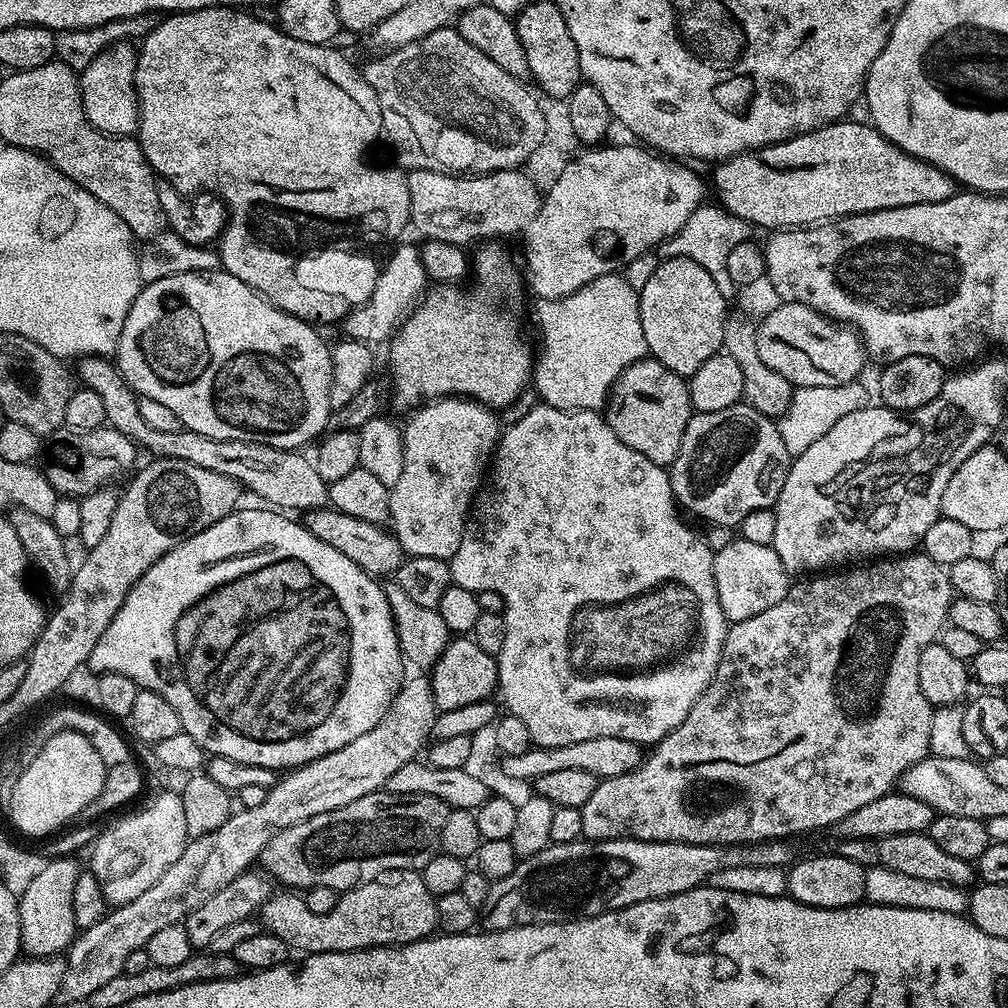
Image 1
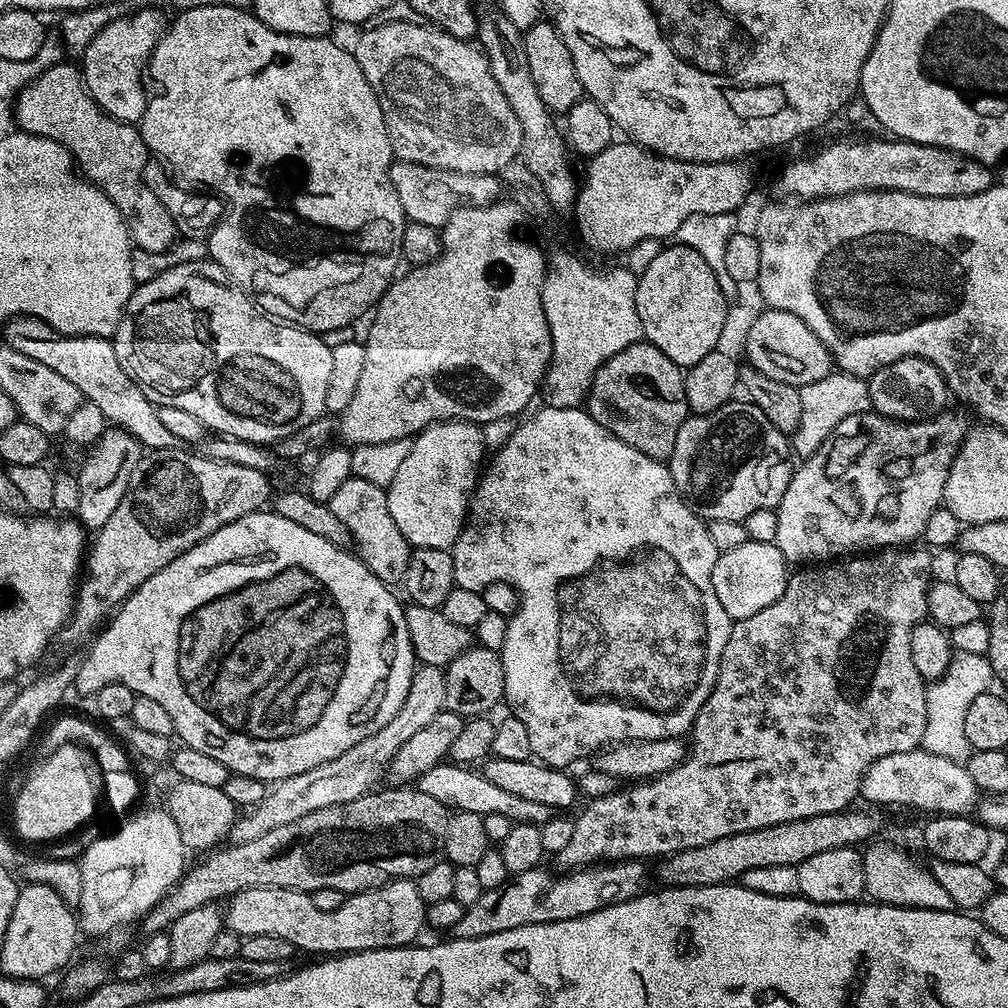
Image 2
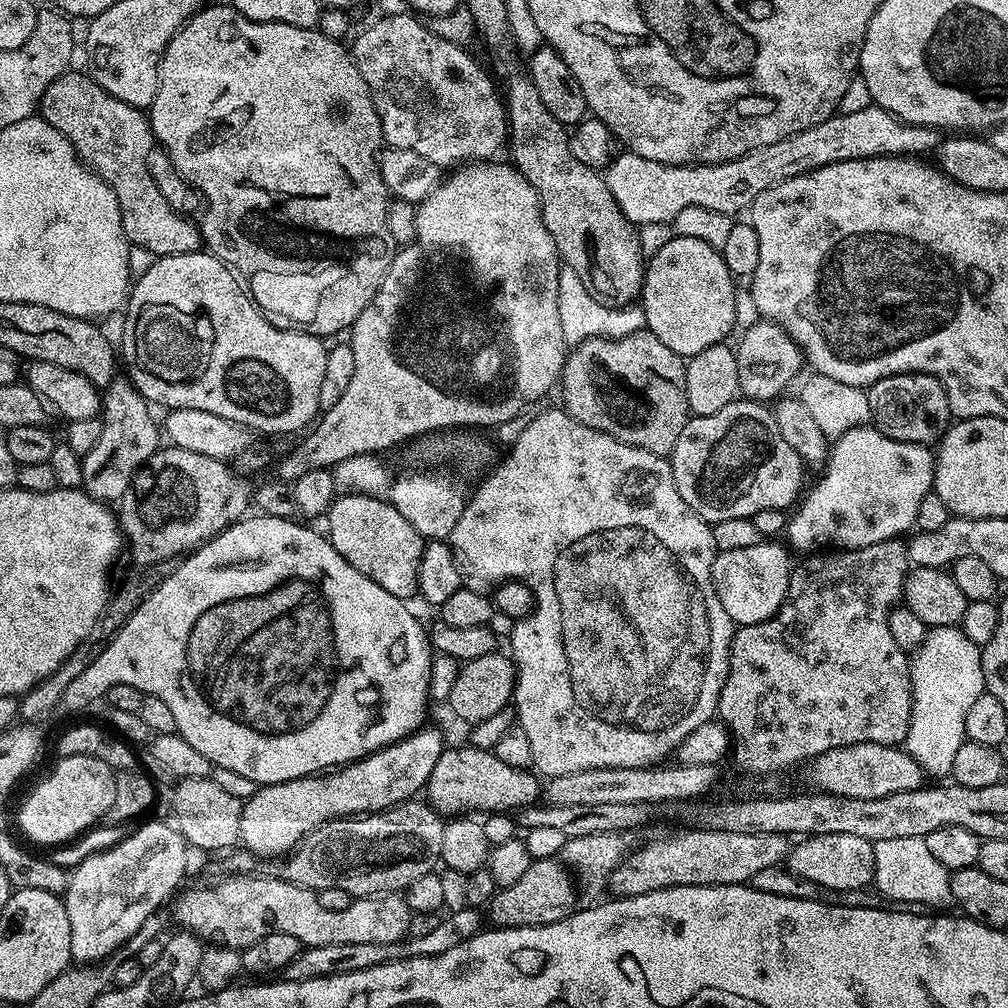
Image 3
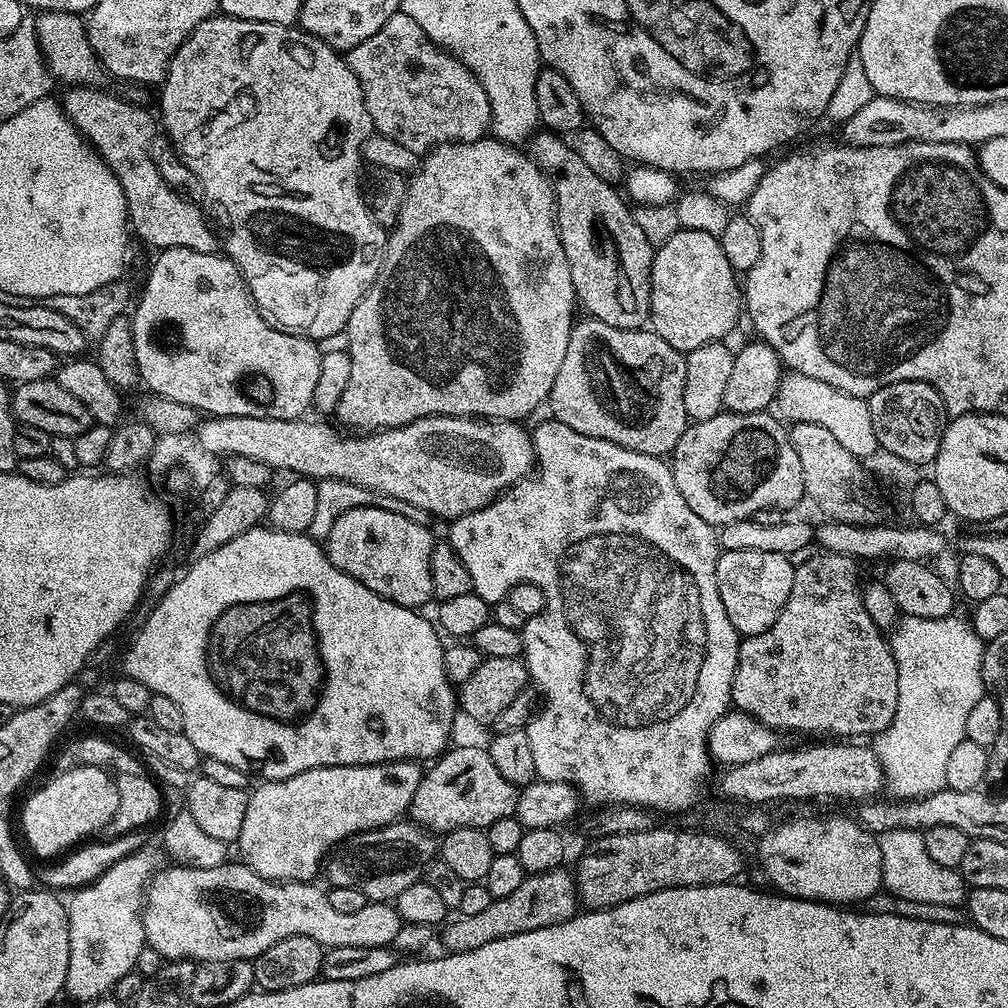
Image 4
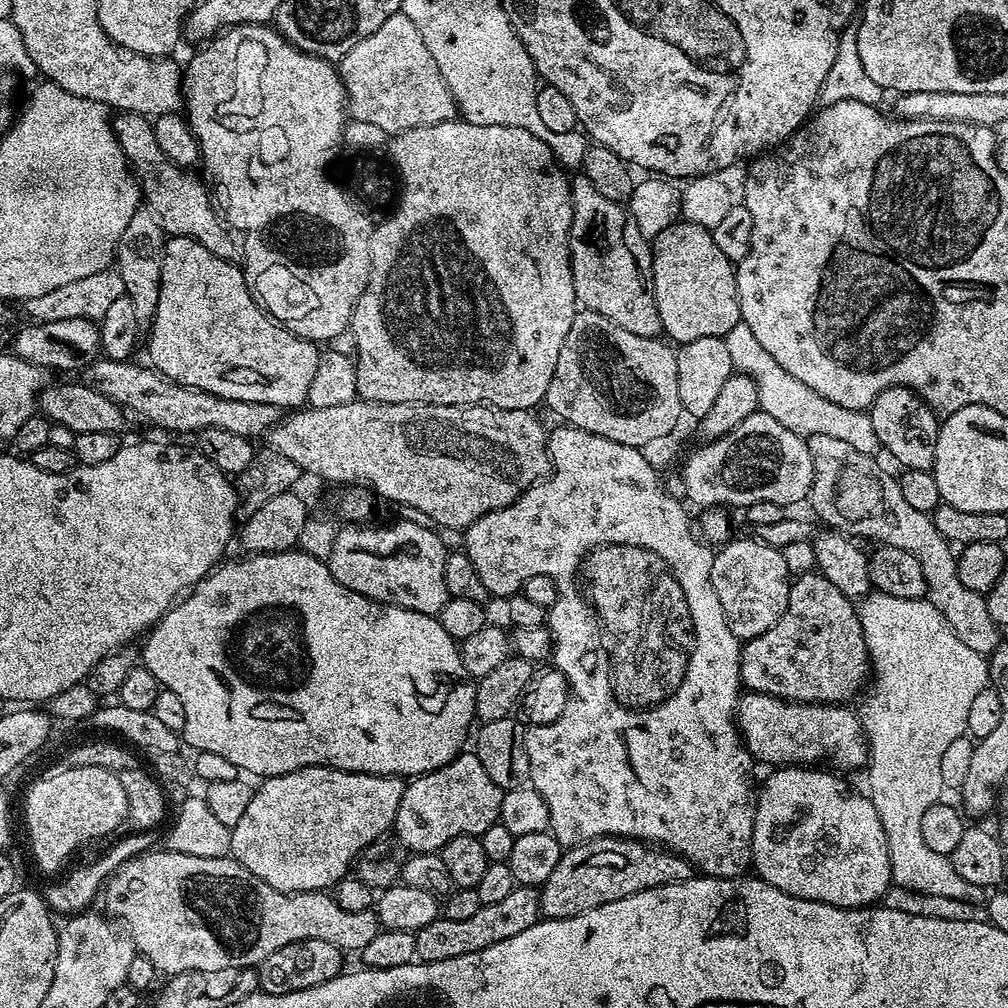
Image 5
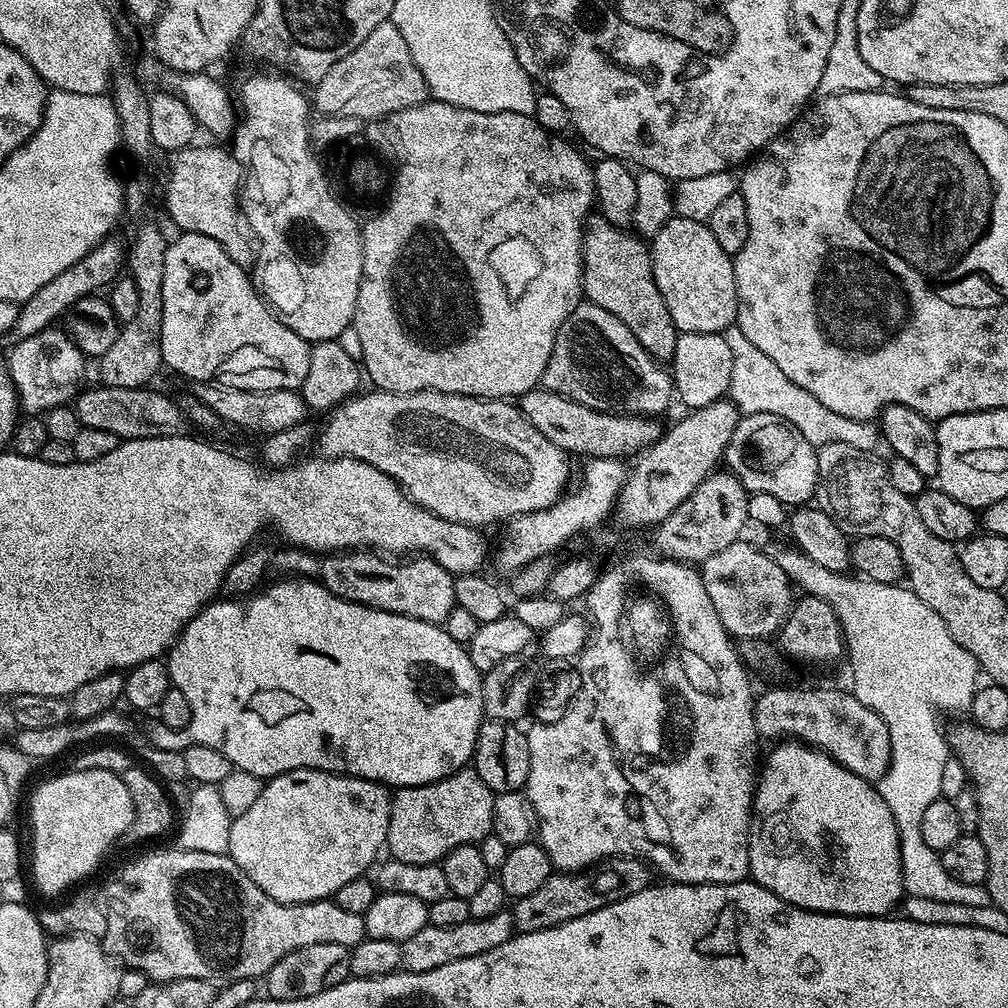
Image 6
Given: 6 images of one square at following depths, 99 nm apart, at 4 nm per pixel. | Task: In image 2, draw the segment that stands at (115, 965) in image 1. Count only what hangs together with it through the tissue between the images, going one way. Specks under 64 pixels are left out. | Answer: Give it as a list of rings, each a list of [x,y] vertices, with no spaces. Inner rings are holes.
[[[420,664],[415,674],[412,675],[410,694],[406,694],[406,702],[402,702],[402,710],[398,710],[398,714],[394,714],[394,718],[390,718],[390,722],[386,722],[386,726],[382,726],[382,730],[370,734],[370,738],[362,738],[362,742],[358,742],[358,746],[350,746],[350,750],[346,750],[346,754],[338,754],[338,758],[334,758],[330,762],[322,762],[322,766],[314,766],[314,770],[306,770],[306,774],[296,772],[294,778],[280,780],[277,783],[277,788],[273,787],[261,804],[257,804],[255,808],[236,820],[231,830],[231,843],[254,842],[254,838],[262,838],[262,834],[270,834],[270,830],[274,830],[275,827],[292,824],[306,814],[317,812],[326,806],[357,800],[359,796],[365,796],[368,792],[373,791],[381,783],[381,781],[379,782],[380,776],[382,780],[382,777],[387,773],[388,764],[394,758],[394,754],[398,754],[398,750],[402,750],[402,746],[409,741],[416,731],[422,730],[422,726],[427,726],[429,722],[434,722],[438,713],[445,711],[445,702],[446,678],[444,677],[444,669],[429,664]]]

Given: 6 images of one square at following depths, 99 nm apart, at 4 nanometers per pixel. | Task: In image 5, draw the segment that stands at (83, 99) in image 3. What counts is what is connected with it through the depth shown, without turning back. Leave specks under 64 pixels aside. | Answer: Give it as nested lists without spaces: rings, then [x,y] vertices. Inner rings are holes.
[[[125,112],[115,117],[114,131],[120,149],[124,151],[124,159],[137,173],[140,171],[144,175],[143,199],[146,201],[148,211],[155,216],[164,232],[172,238],[185,236],[190,240],[196,240],[206,250],[210,250],[210,254],[223,260],[239,261],[242,256],[241,249],[237,241],[235,244],[228,237],[229,229],[222,223],[205,181],[195,180],[194,177],[188,176],[192,174],[185,169],[177,168],[161,157],[160,148],[156,144],[156,129],[153,121],[146,116]]]

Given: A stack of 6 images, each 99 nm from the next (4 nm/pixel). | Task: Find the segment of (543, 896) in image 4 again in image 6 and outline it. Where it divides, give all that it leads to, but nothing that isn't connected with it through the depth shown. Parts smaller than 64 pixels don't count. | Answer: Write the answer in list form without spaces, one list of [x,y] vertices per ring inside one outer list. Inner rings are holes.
[[[505,910],[498,914],[490,914],[490,918],[481,920],[468,919],[459,926],[434,926],[428,923],[418,934],[406,938],[400,945],[400,968],[406,972],[425,972],[438,970],[438,966],[446,966],[446,962],[458,962],[458,958],[474,958],[474,954],[486,954],[486,950],[494,950],[494,946],[502,946],[514,935],[512,913]]]

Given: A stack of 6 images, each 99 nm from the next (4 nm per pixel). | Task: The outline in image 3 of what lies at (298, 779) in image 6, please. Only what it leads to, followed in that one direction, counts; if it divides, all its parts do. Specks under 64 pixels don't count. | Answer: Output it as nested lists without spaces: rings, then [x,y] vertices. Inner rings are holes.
[[[421,727],[412,735],[404,737],[403,740],[380,748],[377,752],[371,752],[368,756],[363,756],[360,760],[347,764],[323,778],[313,774],[303,776],[300,780],[287,780],[281,784],[266,784],[257,787],[256,793],[250,799],[243,801],[240,834],[243,847],[257,858],[280,855],[283,857],[285,854],[291,853],[309,832],[328,820],[381,812],[413,799],[419,793],[416,792],[419,788],[420,791],[427,789],[430,774],[434,774],[434,766],[446,747],[443,734],[436,728],[428,727]]]

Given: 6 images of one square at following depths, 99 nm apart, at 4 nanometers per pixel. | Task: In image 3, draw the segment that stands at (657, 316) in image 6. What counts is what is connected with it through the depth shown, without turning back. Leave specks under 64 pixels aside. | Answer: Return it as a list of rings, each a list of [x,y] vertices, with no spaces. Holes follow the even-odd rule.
[[[523,71],[516,72],[508,80],[508,96],[506,92],[506,115],[510,144],[512,140],[511,163],[534,186],[540,194],[540,209],[546,222],[546,230],[550,230],[550,238],[554,238],[556,248],[560,252],[561,261],[572,268],[575,274],[585,283],[589,291],[606,305],[631,305],[644,291],[644,269],[646,257],[639,244],[637,225],[631,224],[614,202],[610,194],[607,179],[597,169],[586,166],[586,162],[578,162],[568,145],[569,129],[542,106],[542,98],[538,98],[538,90],[534,90],[534,82]]]

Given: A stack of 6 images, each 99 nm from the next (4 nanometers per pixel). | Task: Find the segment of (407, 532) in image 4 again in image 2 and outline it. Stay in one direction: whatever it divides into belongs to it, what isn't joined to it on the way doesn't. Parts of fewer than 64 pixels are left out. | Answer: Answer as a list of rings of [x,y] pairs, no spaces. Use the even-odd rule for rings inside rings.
[[[351,476],[328,500],[328,508],[335,517],[346,526],[354,545],[355,555],[378,577],[383,584],[392,586],[403,581],[406,574],[406,562],[410,562],[412,548],[402,538],[402,530],[398,530],[394,518],[390,518],[388,493],[385,489],[374,486],[374,482],[366,482],[366,478]]]

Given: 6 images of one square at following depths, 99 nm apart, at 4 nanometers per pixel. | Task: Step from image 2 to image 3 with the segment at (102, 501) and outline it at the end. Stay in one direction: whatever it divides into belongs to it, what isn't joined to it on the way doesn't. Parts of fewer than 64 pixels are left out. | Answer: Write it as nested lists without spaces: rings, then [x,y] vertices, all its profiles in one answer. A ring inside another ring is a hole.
[[[117,378],[103,389],[102,435],[82,458],[82,491],[90,499],[120,501],[134,474],[161,447],[162,432],[151,411],[148,401],[127,378]]]

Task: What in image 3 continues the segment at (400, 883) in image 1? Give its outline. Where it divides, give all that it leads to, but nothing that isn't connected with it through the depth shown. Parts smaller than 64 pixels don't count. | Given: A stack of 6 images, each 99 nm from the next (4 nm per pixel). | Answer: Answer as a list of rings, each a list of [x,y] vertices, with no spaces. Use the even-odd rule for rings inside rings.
[[[228,874],[201,892],[181,891],[175,899],[176,920],[181,929],[212,946],[249,948],[266,934],[290,934],[302,946],[326,946],[330,942],[398,942],[408,936],[414,913],[400,894],[353,899],[346,910],[326,910],[316,892],[291,880],[261,874]]]

